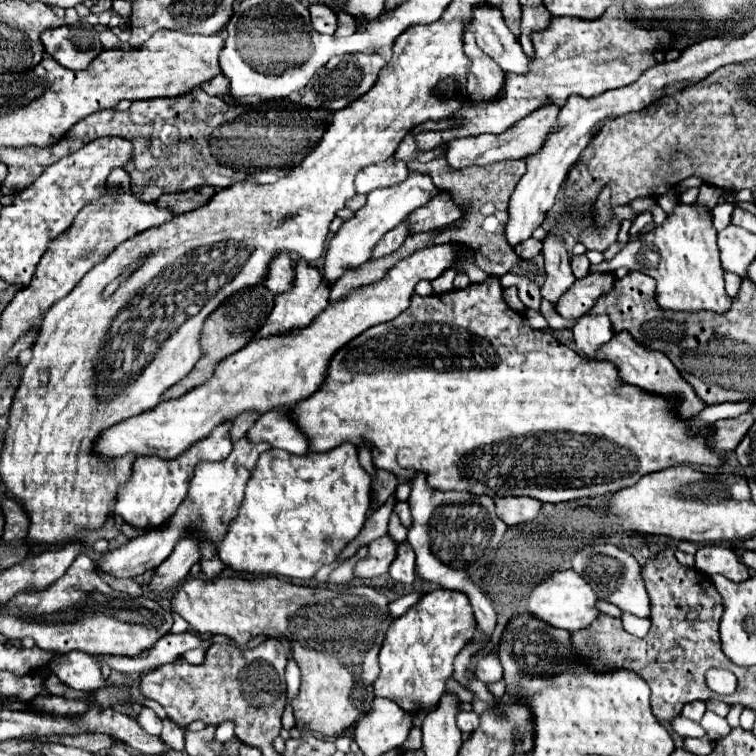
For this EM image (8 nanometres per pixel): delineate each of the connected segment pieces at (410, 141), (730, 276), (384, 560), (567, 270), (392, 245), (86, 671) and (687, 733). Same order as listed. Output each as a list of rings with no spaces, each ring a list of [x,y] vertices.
[[[407,135],[403,141],[401,141],[401,145],[399,145],[399,149],[395,151],[395,161],[405,161],[405,163],[409,163],[409,161],[413,161],[413,159],[417,159],[417,161],[431,161],[431,159],[435,159],[435,157],[439,157],[441,155],[441,147],[437,147],[437,149],[433,149],[433,151],[429,151],[429,153],[419,153],[417,151],[417,145],[415,145],[415,137],[413,135]]]
[[[725,271],[725,285],[727,285],[727,293],[729,293],[731,297],[735,297],[735,295],[737,295],[741,281],[743,281],[743,279],[741,279],[737,273]]]
[[[389,533],[373,539],[367,545],[367,549],[369,549],[367,557],[357,561],[355,575],[363,577],[363,579],[373,579],[373,577],[385,575],[389,571],[393,559],[397,557],[397,547],[399,547],[399,543]]]
[[[549,233],[543,241],[545,255],[545,273],[547,279],[541,287],[541,297],[551,305],[557,305],[559,297],[575,283],[575,275],[569,265],[569,253],[561,239],[555,239],[555,233]]]
[[[403,221],[401,225],[397,225],[395,229],[391,229],[387,235],[383,235],[383,239],[375,245],[375,249],[371,253],[371,261],[397,251],[401,247],[401,243],[407,239],[407,235],[409,235],[407,233],[407,221]]]
[[[83,651],[55,655],[49,663],[49,671],[57,675],[65,685],[79,691],[95,691],[105,685],[97,661]]]
[[[675,719],[671,725],[681,737],[703,737],[705,735],[705,729],[699,723],[693,723],[689,719]]]

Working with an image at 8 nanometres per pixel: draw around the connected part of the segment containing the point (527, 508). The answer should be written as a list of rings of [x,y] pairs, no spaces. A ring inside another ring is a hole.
[[[497,497],[495,505],[499,519],[513,527],[523,521],[533,521],[539,515],[543,503],[533,497]]]

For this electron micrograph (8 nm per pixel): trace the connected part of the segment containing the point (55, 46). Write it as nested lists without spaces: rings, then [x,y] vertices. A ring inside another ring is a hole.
[[[65,25],[49,29],[41,37],[45,51],[67,69],[87,69],[91,61],[103,51],[99,33],[91,27],[89,31],[79,25]]]

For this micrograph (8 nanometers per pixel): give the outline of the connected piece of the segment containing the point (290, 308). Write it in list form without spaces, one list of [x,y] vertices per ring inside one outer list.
[[[297,261],[295,263],[295,283],[291,291],[285,291],[275,297],[275,309],[271,311],[271,315],[267,317],[267,323],[263,325],[263,329],[259,329],[255,337],[259,339],[259,337],[269,337],[269,335],[285,333],[291,329],[307,327],[329,305],[329,293],[331,293],[331,285],[327,285],[327,281],[323,279],[323,273],[305,261]]]

